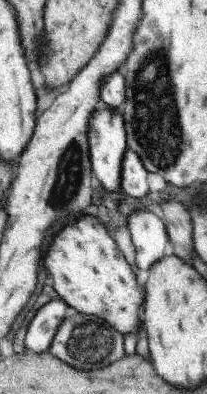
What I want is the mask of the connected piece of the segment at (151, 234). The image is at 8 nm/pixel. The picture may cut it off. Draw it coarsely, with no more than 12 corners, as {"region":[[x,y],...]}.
{"region":[[127,208],[136,266],[150,270],[171,251],[164,222]]}

